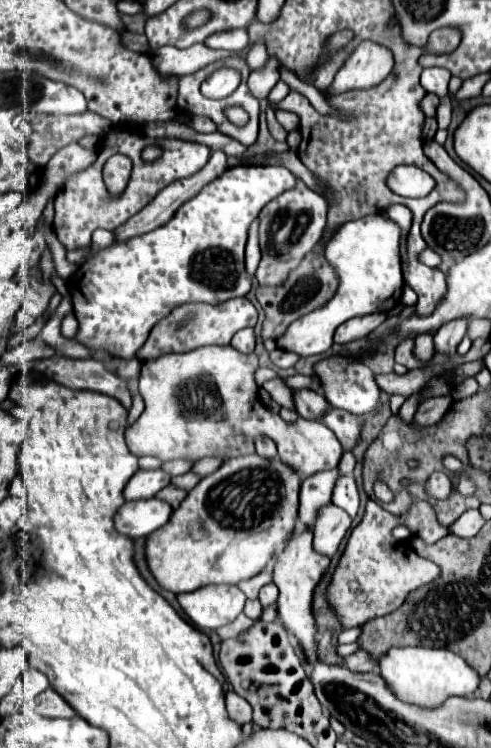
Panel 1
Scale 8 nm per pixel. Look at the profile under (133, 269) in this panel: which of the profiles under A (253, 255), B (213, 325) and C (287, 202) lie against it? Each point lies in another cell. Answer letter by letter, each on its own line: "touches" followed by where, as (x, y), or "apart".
A: touches (245, 248)
B: touches (179, 306)
C: touches (276, 196)

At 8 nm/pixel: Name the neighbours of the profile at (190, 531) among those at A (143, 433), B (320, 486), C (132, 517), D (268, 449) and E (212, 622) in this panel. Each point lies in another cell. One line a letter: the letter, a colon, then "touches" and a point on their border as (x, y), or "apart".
A: touches (289, 467)
B: touches (298, 504)
C: touches (162, 525)
D: touches (264, 457)
E: touches (206, 585)

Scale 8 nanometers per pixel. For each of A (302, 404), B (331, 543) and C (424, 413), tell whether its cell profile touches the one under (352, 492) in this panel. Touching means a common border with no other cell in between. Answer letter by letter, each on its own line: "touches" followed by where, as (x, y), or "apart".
A: apart
B: touches (341, 508)
C: apart

